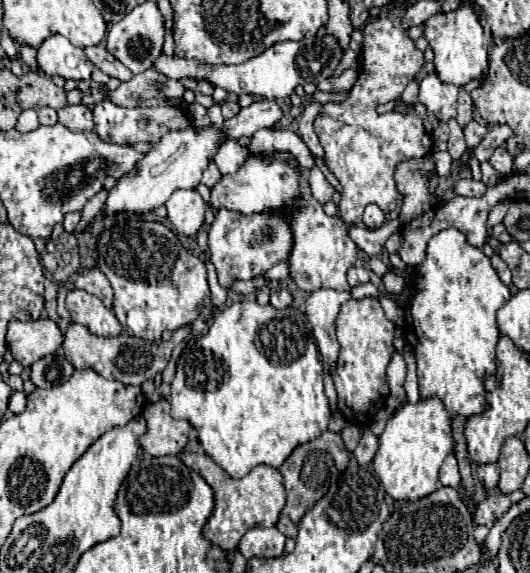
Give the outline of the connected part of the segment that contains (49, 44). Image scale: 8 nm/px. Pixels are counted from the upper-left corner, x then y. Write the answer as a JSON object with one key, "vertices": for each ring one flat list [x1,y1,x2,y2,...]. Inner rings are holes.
{"vertices":[[63,35,47,37,37,49,37,65,47,75,59,75,63,79,89,81,95,65,87,59,81,47,75,47]]}

